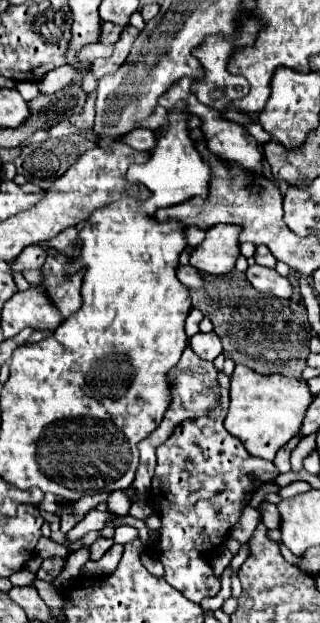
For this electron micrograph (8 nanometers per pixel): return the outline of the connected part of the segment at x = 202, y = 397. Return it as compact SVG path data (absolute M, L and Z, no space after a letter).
M187 347L181 355L181 361L179 365L171 371L171 379L173 379L173 403L169 405L161 425L147 437L139 443L139 453L141 453L141 461L139 461L139 467L137 467L137 475L135 475L135 481L133 481L133 489L137 495L141 495L143 499L147 499L149 495L149 489L151 489L151 479L153 479L153 469L155 469L155 449L159 443L163 443L171 433L173 429L183 421L183 419L195 419L195 417L201 417L205 415L207 411L215 409L217 407L217 393L219 393L219 385L217 385L217 369L213 367L211 361L203 361L199 359L191 347Z

